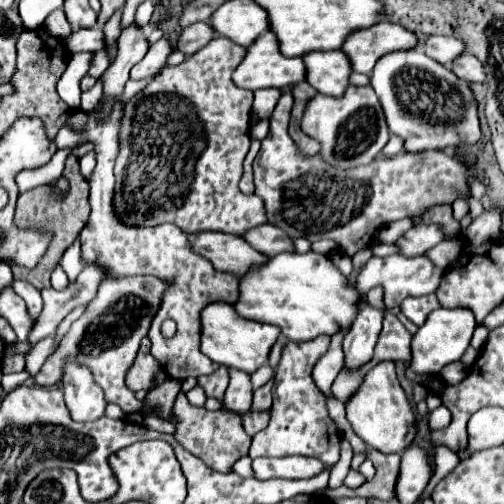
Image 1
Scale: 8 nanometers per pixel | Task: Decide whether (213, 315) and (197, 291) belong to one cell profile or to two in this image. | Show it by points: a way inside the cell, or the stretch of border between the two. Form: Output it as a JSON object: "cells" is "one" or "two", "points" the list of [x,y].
{"cells":"two","points":[[221,365],[210,360],[201,351],[201,333],[203,333],[201,313],[203,313],[204,308],[207,308],[214,302],[234,303]]}

